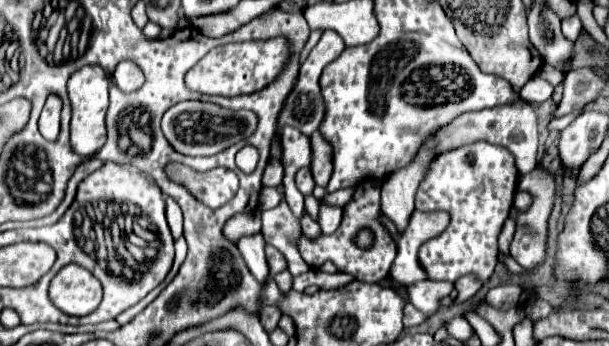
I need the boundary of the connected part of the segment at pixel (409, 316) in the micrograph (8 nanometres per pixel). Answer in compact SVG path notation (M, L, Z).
M406 303L406 307L404 307L404 327L420 325L424 321L426 321L426 317L422 317L422 313L418 313L410 303Z

